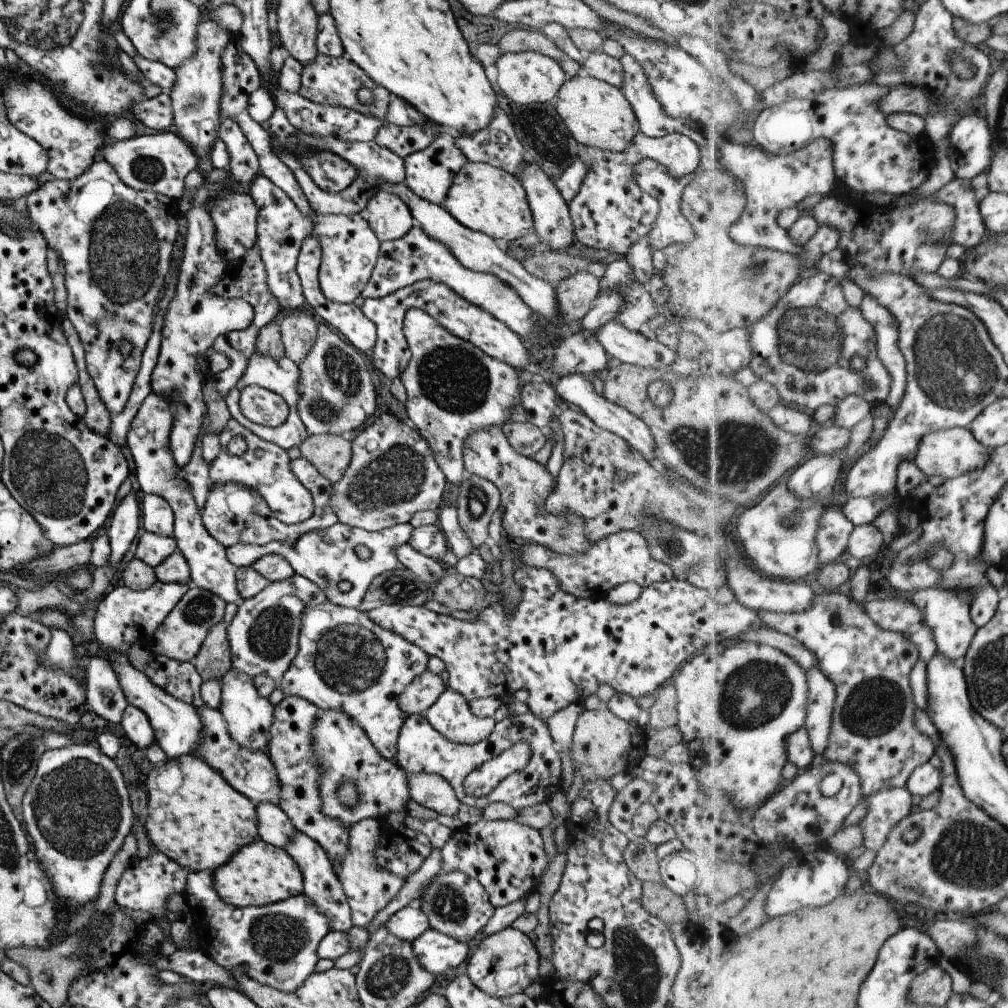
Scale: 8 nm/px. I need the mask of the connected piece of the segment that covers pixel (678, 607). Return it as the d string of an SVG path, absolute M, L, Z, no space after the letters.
M517 564L514 569L513 580L516 586L522 590L522 599L518 602L518 605L510 612L504 606L505 594L502 592L502 599L496 599L489 605L486 605L477 614L476 621L461 621L455 619L450 615L441 615L422 606L406 606L406 605L382 605L377 609L367 612L367 615L380 626L394 631L396 634L403 636L407 641L415 644L418 648L421 648L429 656L438 656L440 660L444 661L445 670L448 672L448 680L446 680L446 686L452 690L459 692L467 700L494 697L499 700L506 698L508 694L513 694L517 690L524 689L528 691L527 704L529 711L540 717L542 720L547 721L553 714L560 712L563 708L566 708L569 704L580 703L590 695L596 692L597 688L601 684L609 684L615 692L624 693L634 698L640 698L640 696L646 696L646 694L655 694L662 685L667 684L675 676L678 670L678 666L682 662L688 662L692 660L692 656L698 652L698 650L706 650L709 646L706 646L708 642L712 640L722 640L724 638L732 638L730 642L739 639L742 633L748 632L756 627L766 625L759 615L758 611L753 608L745 607L740 601L731 597L729 601L720 602L720 598L713 600L712 594L715 591L706 590L697 586L694 586L688 580L682 580L681 578L673 578L666 582L655 582L650 586L643 587L640 596L633 602L626 605L616 605L605 599L579 599L572 596L569 592L563 591L558 577L550 569L539 569L536 567L529 567L524 564Z

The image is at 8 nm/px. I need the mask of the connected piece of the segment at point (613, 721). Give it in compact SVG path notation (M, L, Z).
M610 709L585 710L575 724L571 756L576 770L584 775L585 782L594 779L608 779L624 773L630 766L632 752L637 742L635 725L616 716Z

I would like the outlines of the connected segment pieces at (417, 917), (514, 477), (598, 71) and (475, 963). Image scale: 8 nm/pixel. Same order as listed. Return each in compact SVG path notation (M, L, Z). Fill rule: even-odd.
M412 903L393 914L385 927L403 941L414 942L430 928L426 913L417 903Z
M502 426L481 428L465 440L464 464L468 473L474 473L493 482L500 491L502 526L512 539L536 542L562 555L583 555L590 546L585 534L585 523L580 515L555 515L545 509L546 499L555 487L555 478L546 465L516 452L504 434Z
M604 51L586 54L582 66L590 77L609 82L619 89L623 85L625 74L620 59L607 55Z
M510 926L474 943L472 953L466 960L466 974L486 994L504 998L524 993L524 990L540 977L539 958L536 945L528 935Z

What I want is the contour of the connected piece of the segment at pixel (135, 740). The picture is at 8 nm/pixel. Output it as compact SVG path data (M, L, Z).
M128 705L119 723L126 738L140 750L146 750L151 744L156 743L154 729L142 709Z

